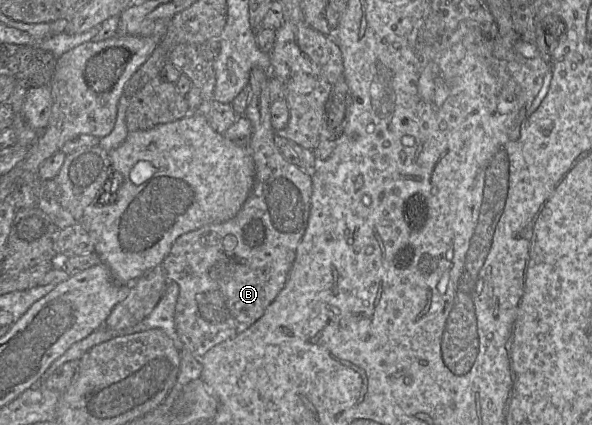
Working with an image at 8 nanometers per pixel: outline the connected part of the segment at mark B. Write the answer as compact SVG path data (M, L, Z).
M269 86L264 88L256 88L256 90L251 90L249 97L248 106L245 112L245 116L250 120L252 125L252 135L248 143L248 149L251 153L252 159L255 165L255 178L254 184L250 195L243 204L240 211L236 216L228 221L222 223L214 223L205 225L194 231L190 231L182 236L180 236L172 245L172 248L162 263L169 282L176 282L179 285L179 297L175 309L175 327L180 341L183 343L193 355L201 358L214 346L234 338L247 328L249 328L255 321L257 321L265 312L266 308L274 301L279 292L285 286L288 275L296 258L296 251L301 239L305 233L310 207L311 207L311 197L313 192L312 184L312 172L305 172L295 166L294 164L288 162L276 145L276 133L271 125L271 114L270 114L270 95Z

